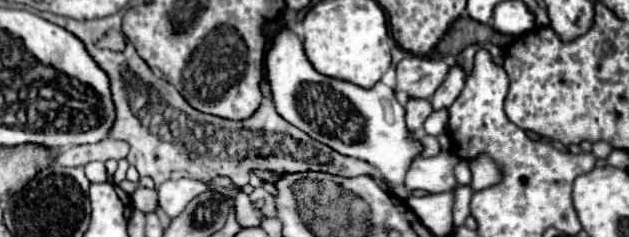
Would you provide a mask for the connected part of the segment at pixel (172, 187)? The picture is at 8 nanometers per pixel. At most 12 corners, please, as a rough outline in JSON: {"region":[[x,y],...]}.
{"region":[[193,179],[165,181],[159,205],[177,217],[193,195],[211,191]]}

